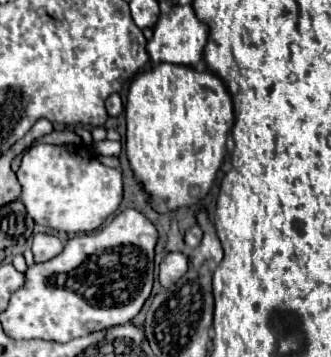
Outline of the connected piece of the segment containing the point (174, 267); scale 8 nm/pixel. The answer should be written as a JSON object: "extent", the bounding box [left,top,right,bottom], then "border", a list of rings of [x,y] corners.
{"extent":[159,252,189,288],"border":[[[169,252],[161,262],[161,270],[159,270],[161,286],[163,288],[173,286],[187,272],[187,266],[189,266],[187,256],[183,252]]]}

